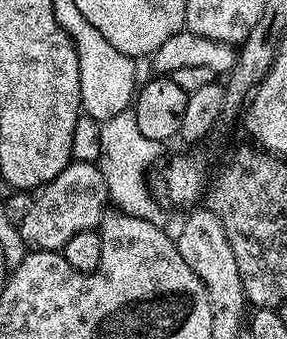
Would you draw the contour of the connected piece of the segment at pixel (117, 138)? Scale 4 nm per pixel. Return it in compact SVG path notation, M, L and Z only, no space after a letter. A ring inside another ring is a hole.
M131 109L102 122L99 134L101 153L97 164L103 173L110 202L122 213L145 219L155 226L165 227L167 217L147 187L147 173L161 155L162 142L145 139L145 135L138 128L134 110Z

